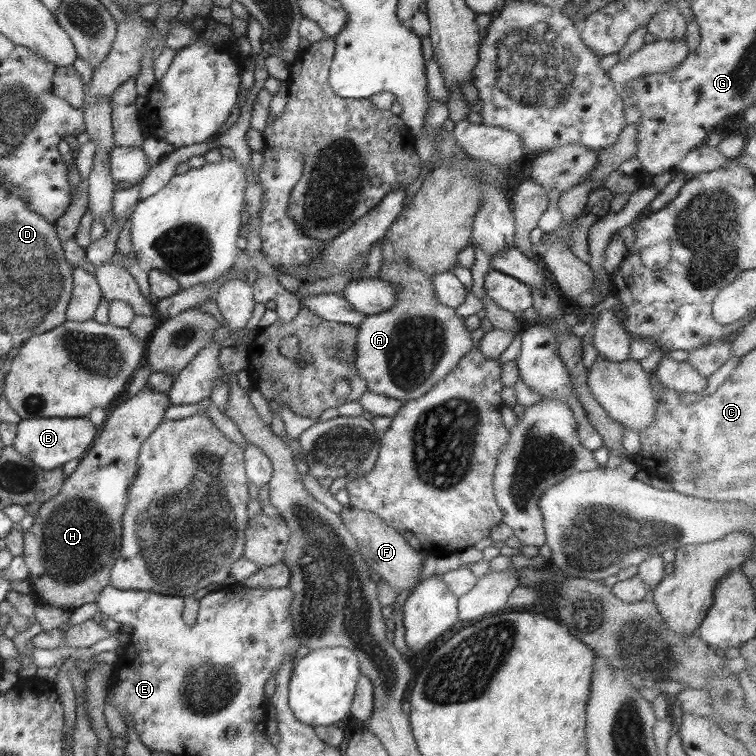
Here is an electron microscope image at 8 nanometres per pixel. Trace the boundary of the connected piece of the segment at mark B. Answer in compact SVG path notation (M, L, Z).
M85 417L81 418L25 418L16 424L16 434L11 446L41 470L61 467L69 460L79 458L92 445L97 428Z

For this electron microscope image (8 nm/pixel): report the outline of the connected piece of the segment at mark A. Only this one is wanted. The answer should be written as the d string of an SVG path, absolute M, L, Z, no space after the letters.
M399 260L379 268L377 278L395 289L395 302L389 310L365 315L360 320L353 365L366 382L367 392L405 403L426 394L455 369L459 359L473 347L471 331L462 317L455 314L455 307L434 300L433 276Z

